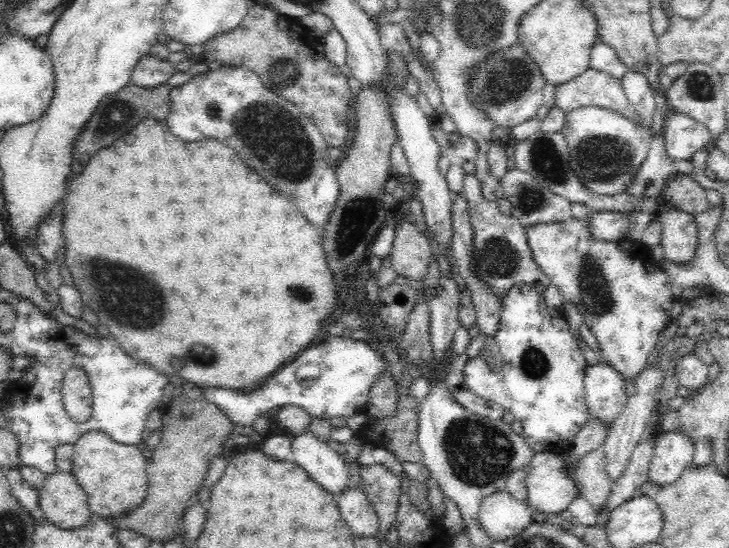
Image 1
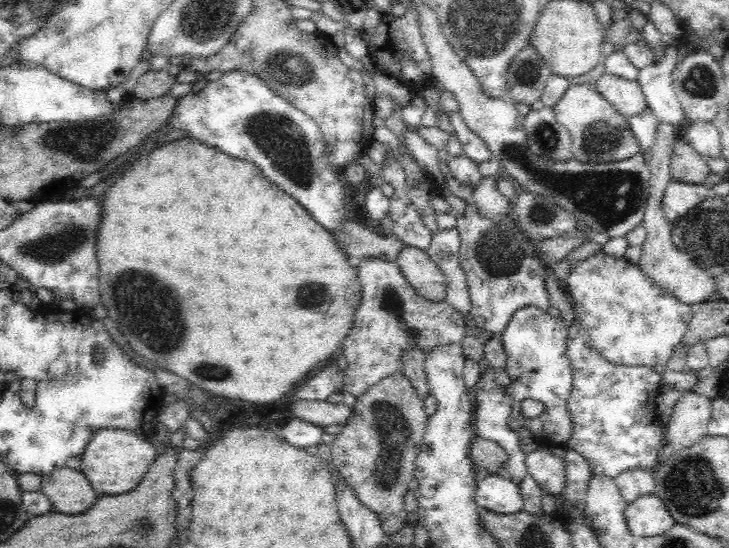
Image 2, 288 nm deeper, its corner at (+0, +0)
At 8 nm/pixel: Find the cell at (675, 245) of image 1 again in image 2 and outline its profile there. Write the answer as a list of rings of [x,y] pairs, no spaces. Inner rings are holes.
[[[670,180],[664,190],[662,208],[666,212],[666,220],[672,224],[674,220],[680,220],[684,214],[688,214],[692,208],[696,208],[700,202],[712,200],[712,188],[710,184],[690,184],[690,182],[676,182]]]

